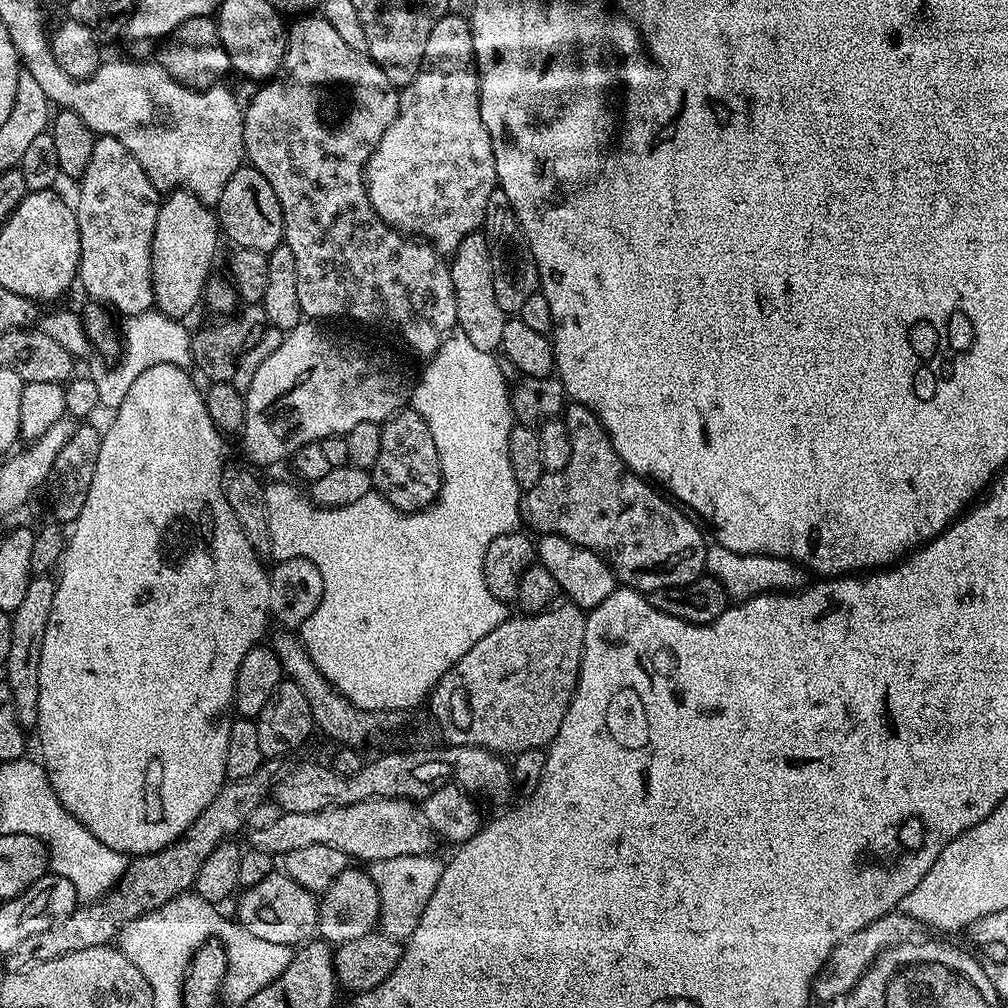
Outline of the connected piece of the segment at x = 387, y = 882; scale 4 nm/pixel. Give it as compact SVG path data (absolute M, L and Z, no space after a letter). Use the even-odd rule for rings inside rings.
M401 858L399 860L373 860L370 864L372 881L378 886L380 895L379 927L388 936L404 942L412 937L418 926L418 918L426 910L426 902L430 902L430 894L434 894L434 886L442 878L444 864L433 858Z

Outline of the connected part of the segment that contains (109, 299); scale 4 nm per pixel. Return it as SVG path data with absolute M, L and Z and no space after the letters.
M97 136L90 154L90 166L79 177L80 193L74 199L78 242L80 243L79 287L84 287L89 301L104 305L113 313L121 312L124 318L149 311L152 302L152 239L154 222L158 222L158 210L162 203L161 193L146 178L146 170L138 166L138 158L113 136Z

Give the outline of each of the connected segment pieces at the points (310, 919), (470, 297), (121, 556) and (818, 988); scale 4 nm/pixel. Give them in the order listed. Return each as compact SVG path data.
M274 870L262 878L262 882L243 889L239 896L235 919L255 937L267 942L300 946L317 935L317 897L294 883L283 871Z
M477 230L462 238L462 242L458 242L458 250L450 257L456 303L456 328L466 334L466 338L470 338L470 343L478 346L478 350L495 353L502 342L506 313L502 306L498 306L498 297L494 294L492 246L489 237L484 237L482 233L483 231Z
M155 364L144 368L142 374L138 374L138 378L134 378L130 390L126 390L126 398L122 398L120 407L115 409L113 416L116 417L113 418L112 425L108 429L106 427L103 429L98 450L98 466L94 470L94 482L90 482L90 494L86 494L86 506L82 506L82 514L78 514L78 518L71 525L64 555L58 565L59 572L61 572L56 580L54 606L50 606L50 622L46 626L46 638L42 638L42 662L38 670L38 718L34 732L35 735L40 735L41 757L39 756L39 759L44 765L44 771L48 773L50 786L54 790L58 802L62 802L62 806L66 806L66 810L70 810L70 814L74 814L74 818L78 818L78 822L82 822L82 826L86 826L86 830L90 830L90 834L94 834L94 838L98 838L98 842L104 842L106 846L110 846L110 850L125 852L130 858L145 856L173 844L192 825L194 818L198 818L198 814L202 814L202 810L206 810L206 806L210 806L210 802L214 802L214 794L218 794L220 787L225 784L226 745L230 743L230 726L234 719L232 699L238 678L238 666L242 666L242 658L246 658L248 651L263 641L260 639L263 638L264 631L268 628L268 615L272 612L272 584L268 581L268 572L264 569L263 562L260 561L263 559L258 555L256 549L250 546L250 542L246 538L238 518L234 518L234 510L230 510L230 502L226 502L226 494L222 490L226 467L226 461L224 461L225 437L216 429L214 422L210 422L210 414L206 414L201 389L199 387L196 389L195 382L182 369L180 364Z
M897 910L888 912L882 918L870 922L870 926L862 926L862 930L854 930L854 934L850 934L850 938L842 938L842 942L838 942L838 946L834 946L830 958L826 958L822 970L812 982L815 999L817 1001L819 999L836 1000L839 996L840 999L847 997L854 985L862 978L865 970L880 957L880 953L888 948L893 948L895 944L911 941L913 939L912 931L917 931L917 928L915 920Z

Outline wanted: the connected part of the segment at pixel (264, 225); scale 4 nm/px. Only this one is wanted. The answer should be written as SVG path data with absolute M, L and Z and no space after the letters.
M242 166L226 182L222 189L222 198L214 205L218 227L225 237L233 240L235 247L260 251L265 254L273 252L278 245L284 243L284 219L282 206L278 206L278 198L274 198L274 190L270 190L270 182L258 174L251 166Z

